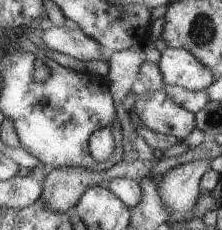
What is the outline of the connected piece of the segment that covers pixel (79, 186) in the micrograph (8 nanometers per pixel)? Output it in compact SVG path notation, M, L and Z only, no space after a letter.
M80 167L51 168L43 180L42 192L38 201L48 210L68 214L87 187L105 185L110 179L112 179L110 170L106 172Z

